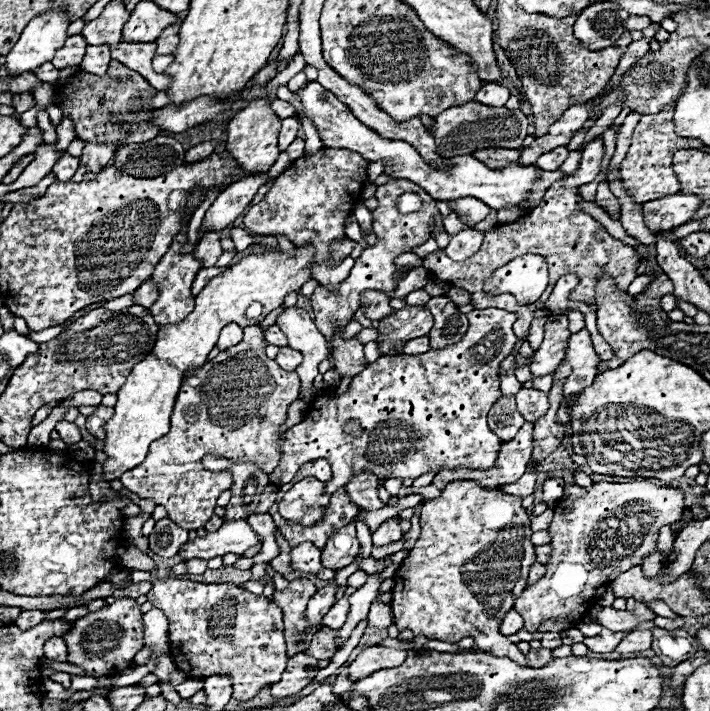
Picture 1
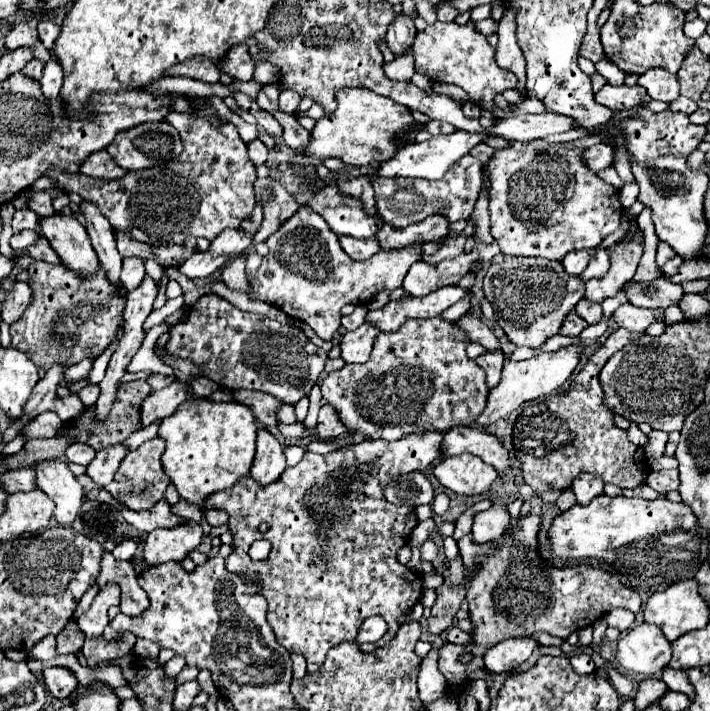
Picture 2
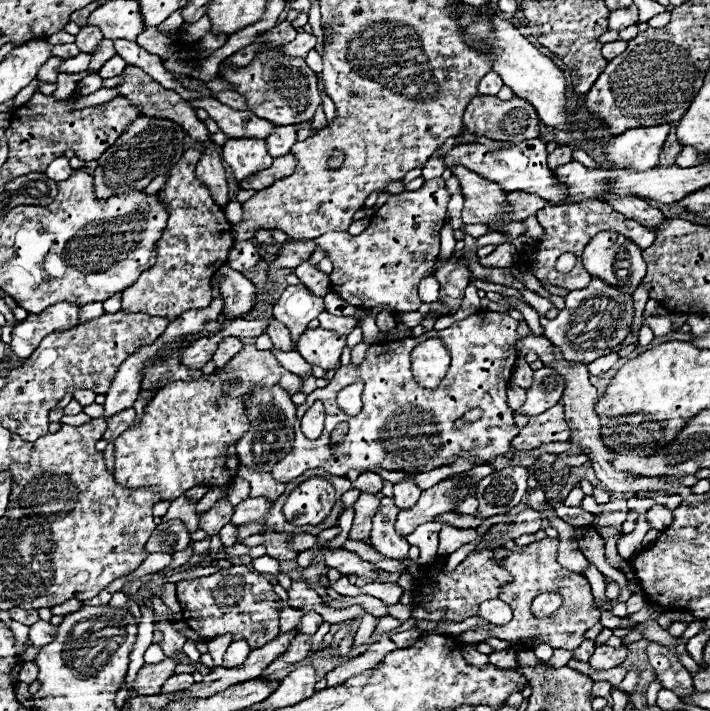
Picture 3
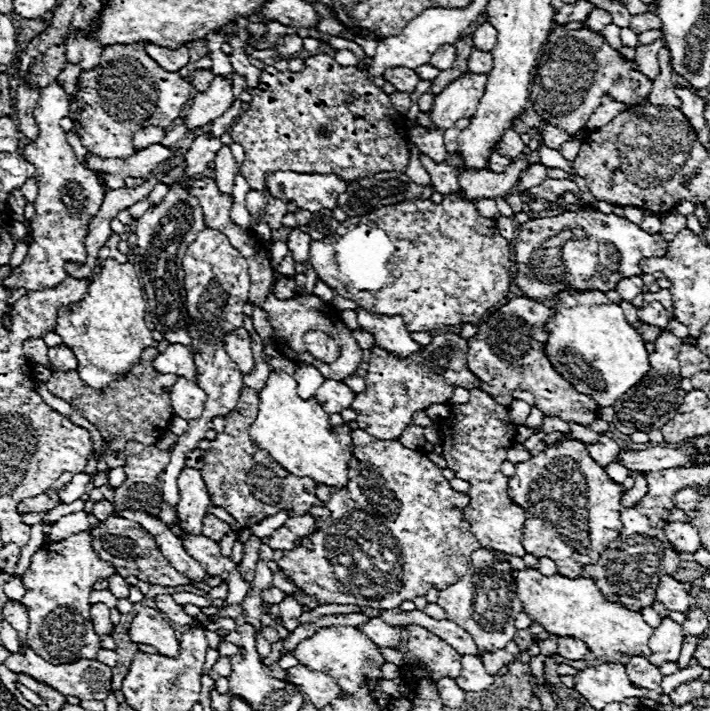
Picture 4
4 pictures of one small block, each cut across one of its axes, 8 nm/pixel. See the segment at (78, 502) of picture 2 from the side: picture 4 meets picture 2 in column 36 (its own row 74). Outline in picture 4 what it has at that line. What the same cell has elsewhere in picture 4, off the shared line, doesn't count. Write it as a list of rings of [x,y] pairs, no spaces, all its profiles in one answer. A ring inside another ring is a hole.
[[[466,72],[458,80],[454,80],[444,92],[440,92],[434,98],[434,108],[430,112],[434,120],[434,128],[452,128],[454,122],[468,116],[472,118],[476,114],[476,108],[484,96],[486,88],[486,74],[474,74]]]

